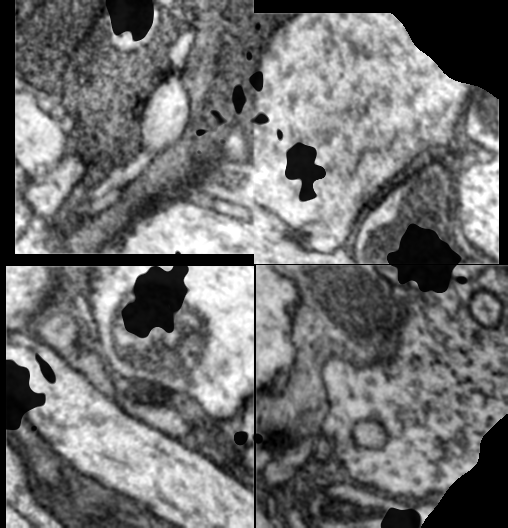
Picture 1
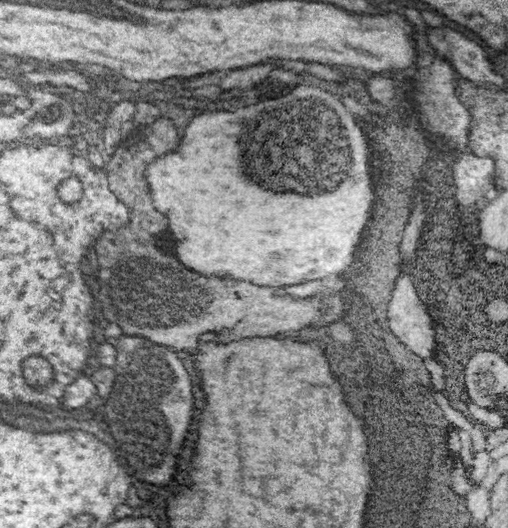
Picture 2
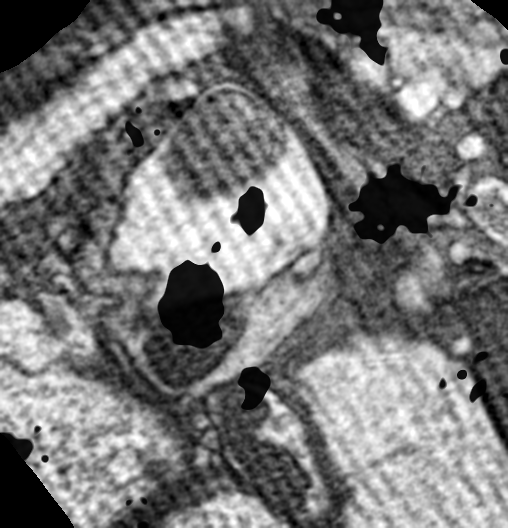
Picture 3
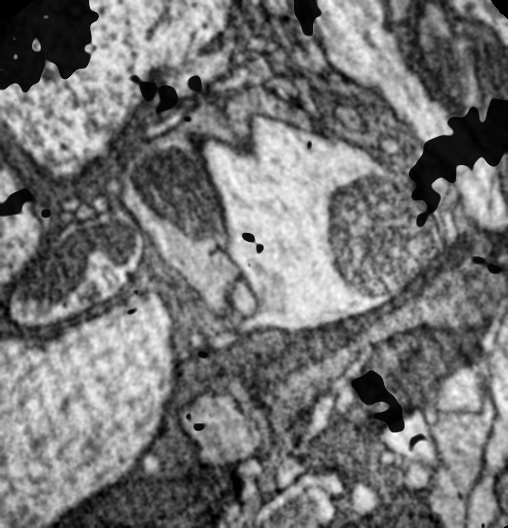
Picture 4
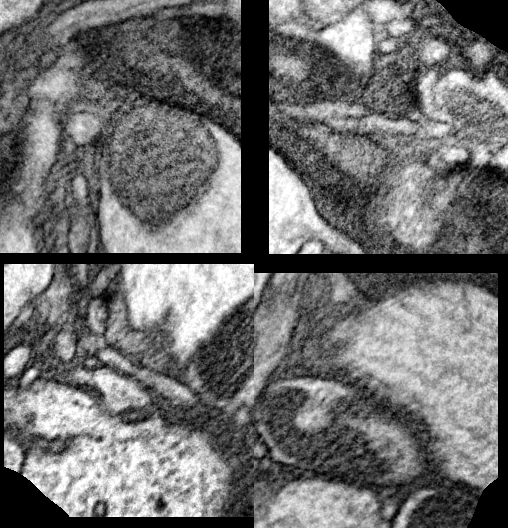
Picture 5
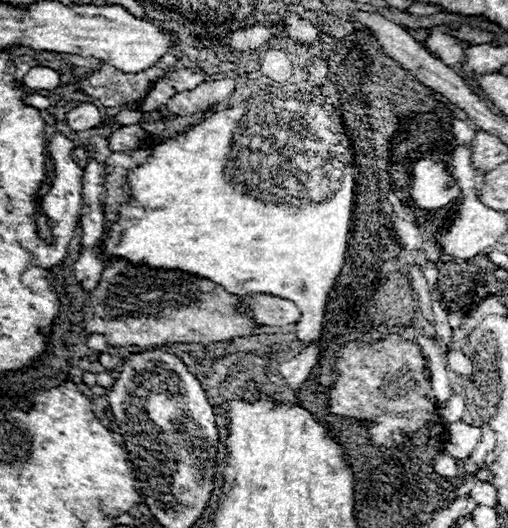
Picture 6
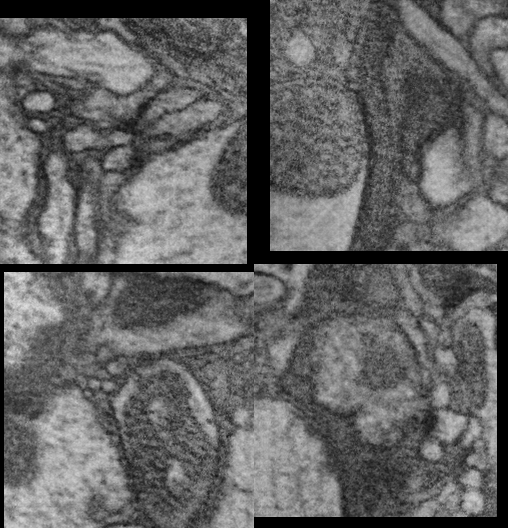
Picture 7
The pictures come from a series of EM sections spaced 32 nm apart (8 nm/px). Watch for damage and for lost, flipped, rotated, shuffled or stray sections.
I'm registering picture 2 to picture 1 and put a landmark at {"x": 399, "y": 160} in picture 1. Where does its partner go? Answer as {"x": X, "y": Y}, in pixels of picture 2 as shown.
{"x": 197, "y": 453}

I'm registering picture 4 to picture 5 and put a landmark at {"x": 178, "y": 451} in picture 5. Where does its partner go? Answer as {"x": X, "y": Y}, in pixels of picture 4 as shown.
{"x": 94, "y": 113}

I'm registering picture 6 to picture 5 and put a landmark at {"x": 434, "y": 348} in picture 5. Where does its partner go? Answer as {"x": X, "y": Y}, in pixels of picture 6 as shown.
{"x": 279, "y": 466}

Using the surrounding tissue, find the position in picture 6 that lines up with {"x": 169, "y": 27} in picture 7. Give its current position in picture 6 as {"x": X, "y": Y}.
{"x": 179, "y": 4}

